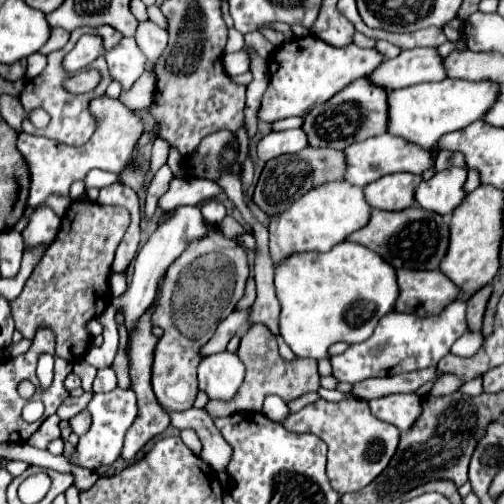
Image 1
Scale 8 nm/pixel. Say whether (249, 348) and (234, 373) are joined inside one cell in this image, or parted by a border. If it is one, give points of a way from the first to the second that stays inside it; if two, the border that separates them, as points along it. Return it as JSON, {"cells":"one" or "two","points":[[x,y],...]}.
{"cells":"two","points":[[209,400],[229,401],[238,392],[245,377],[245,367],[237,354]]}

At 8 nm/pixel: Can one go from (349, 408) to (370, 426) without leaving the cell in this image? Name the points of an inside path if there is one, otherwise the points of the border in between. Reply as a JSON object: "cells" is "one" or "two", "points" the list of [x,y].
{"cells":"one","points":[[357,420]]}

